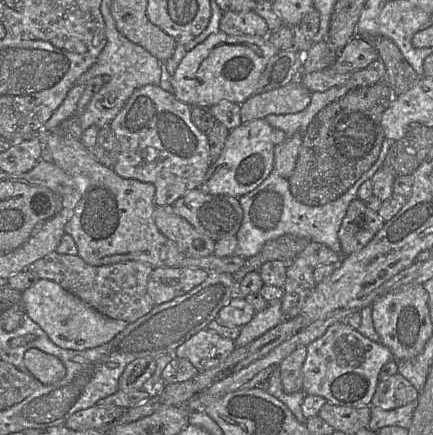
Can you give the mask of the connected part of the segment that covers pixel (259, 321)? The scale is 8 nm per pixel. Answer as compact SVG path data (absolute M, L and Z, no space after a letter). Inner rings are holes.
M281 300L270 302L264 310L256 312L253 318L240 328L240 334L234 341L236 347L246 346L282 321Z

